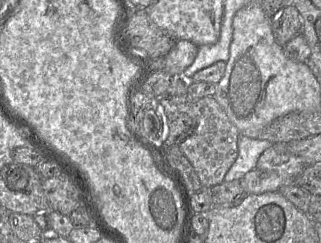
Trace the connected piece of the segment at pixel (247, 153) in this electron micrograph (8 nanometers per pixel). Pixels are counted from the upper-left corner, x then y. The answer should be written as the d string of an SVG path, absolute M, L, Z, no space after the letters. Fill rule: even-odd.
M240 134L237 144L238 156L224 176L224 181L241 179L247 172L255 169L259 156L271 146L272 143L268 140L250 138Z

